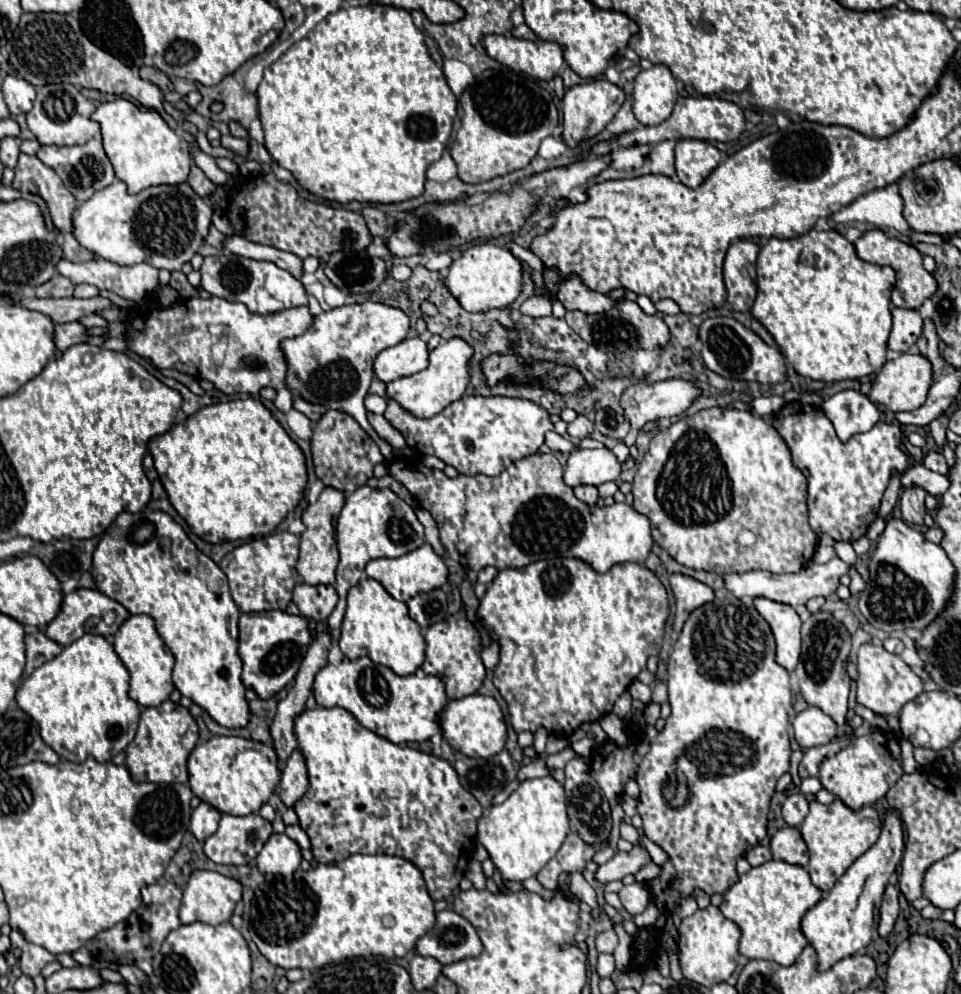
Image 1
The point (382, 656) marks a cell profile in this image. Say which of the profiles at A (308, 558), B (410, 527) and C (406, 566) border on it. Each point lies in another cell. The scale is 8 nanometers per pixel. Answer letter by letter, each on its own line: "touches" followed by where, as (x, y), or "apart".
A: apart
B: touches (345, 602)
C: touches (385, 589)

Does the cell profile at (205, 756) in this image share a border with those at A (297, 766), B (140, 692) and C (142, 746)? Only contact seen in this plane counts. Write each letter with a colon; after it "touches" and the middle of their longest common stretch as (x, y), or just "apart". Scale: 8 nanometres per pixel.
A: touches (279, 777)
B: apart
C: touches (187, 760)

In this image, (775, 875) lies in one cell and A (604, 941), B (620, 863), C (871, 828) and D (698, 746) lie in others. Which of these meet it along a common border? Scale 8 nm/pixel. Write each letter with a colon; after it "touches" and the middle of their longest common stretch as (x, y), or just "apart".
A: apart
B: apart
C: touches (812, 881)
D: touches (732, 886)

